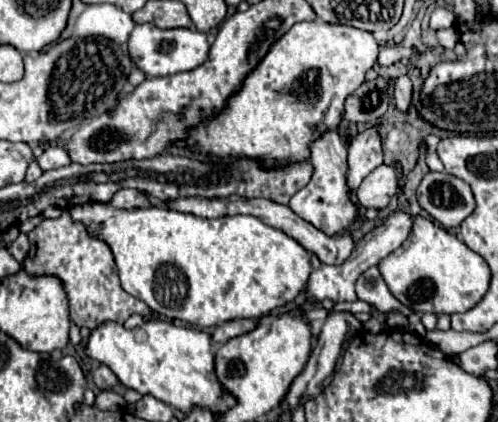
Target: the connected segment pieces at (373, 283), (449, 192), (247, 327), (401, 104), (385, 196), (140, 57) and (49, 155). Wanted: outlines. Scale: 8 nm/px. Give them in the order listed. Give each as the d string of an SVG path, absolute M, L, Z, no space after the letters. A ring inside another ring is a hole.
M373 266L369 270L365 270L359 278L357 278L357 296L359 300L367 302L371 308L389 314L389 312L401 312L403 316L409 316L411 308L403 306L387 288L383 276L379 274L379 270Z
M429 172L423 176L417 188L417 202L447 230L461 226L475 208L475 196L469 184L445 172Z
M259 318L225 322L225 324L221 324L221 326L215 328L215 332L213 332L213 342L215 342L215 344L225 344L229 338L237 338L237 336L241 336L241 334L251 332L253 328L257 328L257 324L259 324Z
M399 76L399 78L393 80L393 98L395 98L395 106L399 110L407 110L409 108L411 94L413 94L413 88L411 88L409 76Z
M381 164L361 182L357 198L363 208L383 210L389 206L395 192L397 192L397 174L391 166Z
M137 24L129 36L127 50L133 64L139 70L143 70L145 76L169 76L199 68L207 60L209 42L207 36L199 30L189 30L189 28L161 30L155 24Z
M49 146L45 148L45 152L37 158L37 164L41 170L53 170L53 168L61 168L61 166L67 166L71 164L71 158L67 154L65 148L61 146Z

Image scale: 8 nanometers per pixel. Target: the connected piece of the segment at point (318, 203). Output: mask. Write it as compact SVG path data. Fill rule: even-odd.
M327 130L309 144L309 150L311 150L311 162L315 168L313 178L305 188L301 188L289 200L289 208L303 220L311 222L317 230L325 232L327 236L333 236L333 234L343 232L357 216L357 208L353 206L349 192L347 192L347 184L345 184L347 146L343 144L339 130Z

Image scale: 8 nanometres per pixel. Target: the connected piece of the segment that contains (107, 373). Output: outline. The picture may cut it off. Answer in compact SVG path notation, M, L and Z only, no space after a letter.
M101 364L99 368L93 370L93 382L95 382L97 388L101 388L101 390L109 390L109 388L113 388L113 386L117 384L117 378L115 378L115 374L113 374L107 366Z

